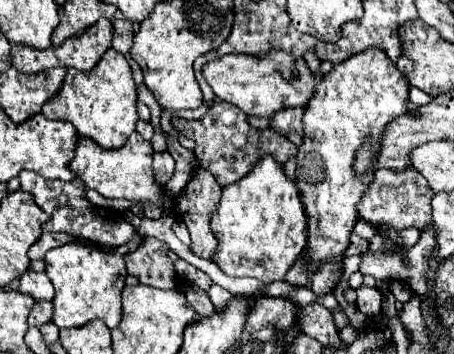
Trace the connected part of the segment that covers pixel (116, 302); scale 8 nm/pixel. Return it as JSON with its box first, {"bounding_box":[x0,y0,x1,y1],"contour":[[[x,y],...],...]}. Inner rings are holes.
{"bounding_box":[46,243,128,329],"contour":[[[66,243],[58,249],[50,249],[46,253],[46,275],[54,283],[54,317],[52,321],[60,329],[80,327],[92,319],[102,319],[110,329],[120,323],[122,305],[120,293],[126,285],[126,265],[124,253],[128,247],[118,247],[112,253],[102,253],[92,247],[80,243]]]}

